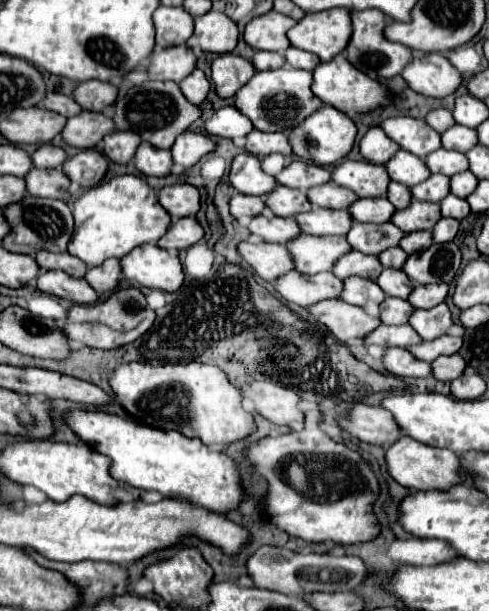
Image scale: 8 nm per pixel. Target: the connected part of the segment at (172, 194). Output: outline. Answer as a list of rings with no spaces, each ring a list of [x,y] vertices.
[[[175,184],[175,186],[161,188],[159,202],[173,216],[173,220],[179,220],[185,216],[195,216],[201,208],[199,190],[191,184]]]

